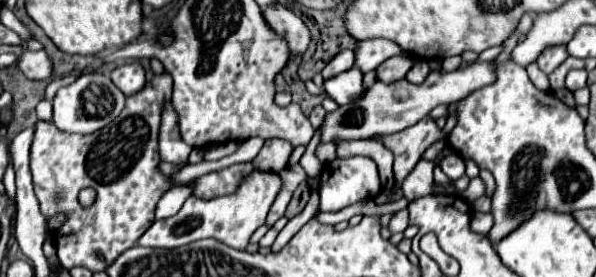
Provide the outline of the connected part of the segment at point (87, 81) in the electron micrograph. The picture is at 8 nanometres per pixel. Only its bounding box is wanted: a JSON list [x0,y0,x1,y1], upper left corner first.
[52,74,126,134]

